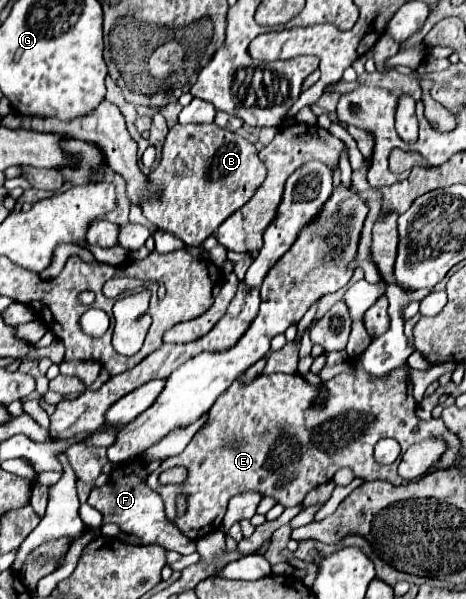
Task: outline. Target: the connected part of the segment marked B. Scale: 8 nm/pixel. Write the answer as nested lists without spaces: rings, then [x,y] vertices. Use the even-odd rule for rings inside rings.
[[[176,124],[170,128],[160,166],[150,174],[154,184],[162,186],[162,198],[142,204],[144,216],[158,226],[158,230],[170,232],[188,246],[198,246],[216,228],[236,212],[258,184],[266,178],[266,168],[258,158],[256,146],[216,124]]]

